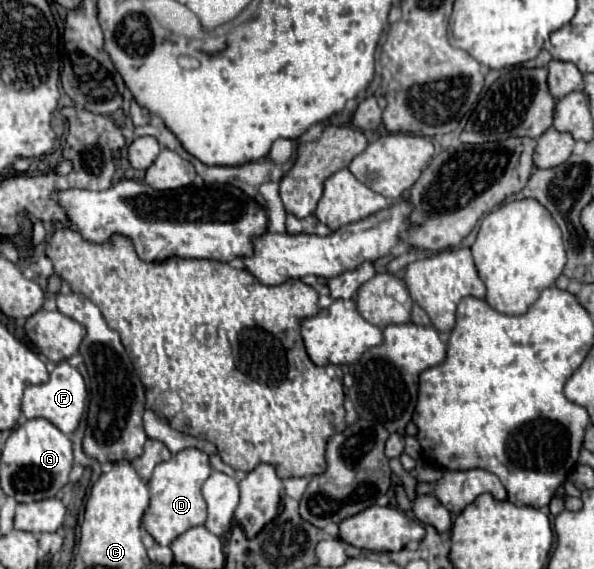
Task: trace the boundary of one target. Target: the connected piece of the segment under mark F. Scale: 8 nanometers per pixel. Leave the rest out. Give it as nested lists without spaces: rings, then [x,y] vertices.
[[[62,361],[56,365],[56,369],[50,373],[50,381],[42,383],[42,385],[30,385],[24,391],[24,399],[22,399],[22,413],[26,419],[48,419],[50,423],[54,423],[62,433],[70,435],[74,433],[74,429],[78,427],[84,407],[86,407],[86,383],[84,377],[80,375],[78,369],[70,367],[68,361]]]

